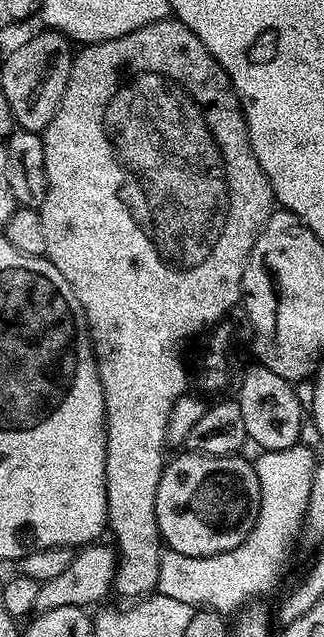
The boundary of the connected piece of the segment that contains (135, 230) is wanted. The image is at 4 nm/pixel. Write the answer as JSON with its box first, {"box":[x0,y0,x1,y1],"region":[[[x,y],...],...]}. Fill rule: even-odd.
{"box":[38,17,276,601],"region":[[[168,17],[145,25],[141,29],[137,29],[128,35],[122,35],[116,39],[102,39],[100,43],[88,43],[82,48],[83,51],[74,56],[71,60],[71,72],[69,73],[69,81],[65,93],[61,97],[61,105],[57,109],[57,113],[53,117],[53,121],[49,121],[46,131],[42,132],[43,148],[45,149],[45,173],[47,174],[47,192],[43,198],[43,203],[38,207],[38,213],[41,217],[41,230],[45,232],[45,249],[47,250],[46,258],[50,259],[51,263],[59,270],[61,277],[65,277],[65,281],[69,281],[69,285],[73,289],[73,293],[77,297],[77,301],[83,310],[83,316],[87,318],[87,330],[91,337],[91,346],[95,353],[95,368],[99,370],[99,380],[101,381],[101,389],[105,397],[105,413],[107,414],[107,444],[105,445],[105,493],[107,494],[107,527],[109,531],[115,534],[113,540],[114,546],[117,548],[117,566],[115,568],[115,581],[113,584],[114,594],[120,595],[121,598],[127,599],[123,601],[138,601],[154,592],[159,586],[157,581],[157,573],[159,572],[159,557],[161,554],[161,540],[159,538],[159,526],[157,525],[157,513],[155,506],[157,505],[157,485],[163,476],[163,468],[165,466],[165,458],[163,454],[169,450],[167,442],[167,426],[169,425],[169,413],[173,409],[173,405],[178,401],[183,394],[188,390],[187,387],[187,367],[183,364],[183,350],[187,347],[187,342],[190,341],[194,335],[202,333],[206,327],[214,328],[220,322],[219,318],[230,309],[231,306],[238,304],[241,299],[241,292],[243,290],[243,270],[247,264],[249,253],[253,249],[253,245],[257,241],[257,237],[261,233],[261,229],[267,223],[267,218],[271,216],[273,208],[276,206],[275,194],[271,191],[269,181],[265,177],[265,173],[261,169],[261,165],[257,165],[257,157],[253,157],[253,149],[249,141],[249,133],[247,132],[247,122],[243,116],[243,107],[239,103],[238,97],[235,95],[235,90],[231,84],[231,78],[225,73],[225,69],[221,69],[221,65],[209,53],[209,49],[205,49],[205,45],[201,45],[201,41],[197,41],[197,33],[193,33],[193,29],[189,29],[181,20],[174,17]]]}

